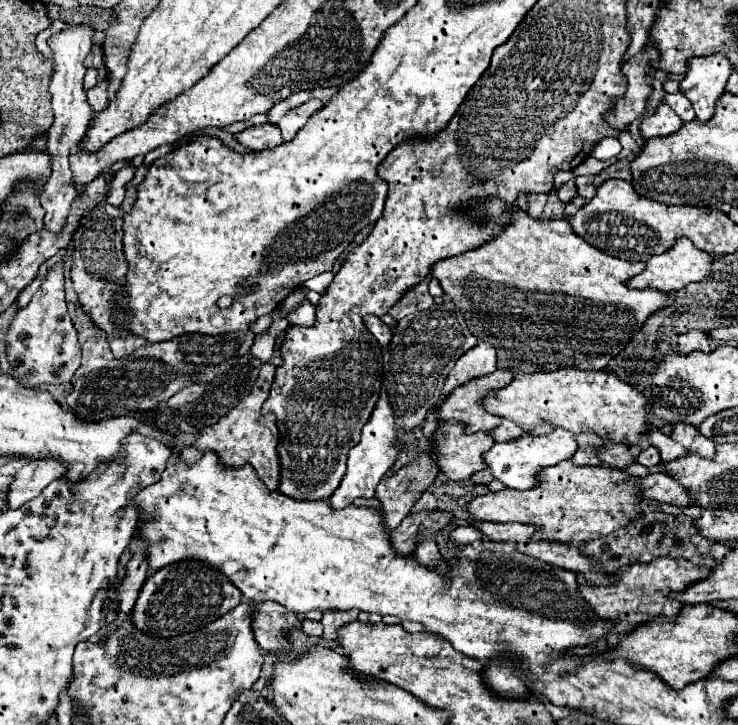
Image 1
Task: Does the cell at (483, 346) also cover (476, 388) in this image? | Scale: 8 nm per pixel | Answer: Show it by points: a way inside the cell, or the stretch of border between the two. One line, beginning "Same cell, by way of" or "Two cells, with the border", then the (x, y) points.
Two cells, with the border (443, 399), (447, 398), (447, 395), (452, 390), (455, 390), (459, 385), (463, 385), (464, 382), (470, 381), (475, 377), (490, 375), (498, 368)

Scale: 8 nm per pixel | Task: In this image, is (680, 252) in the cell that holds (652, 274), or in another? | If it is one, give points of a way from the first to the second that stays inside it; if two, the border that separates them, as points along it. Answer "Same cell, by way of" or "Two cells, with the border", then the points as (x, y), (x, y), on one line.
Same cell, by way of (670, 273)

